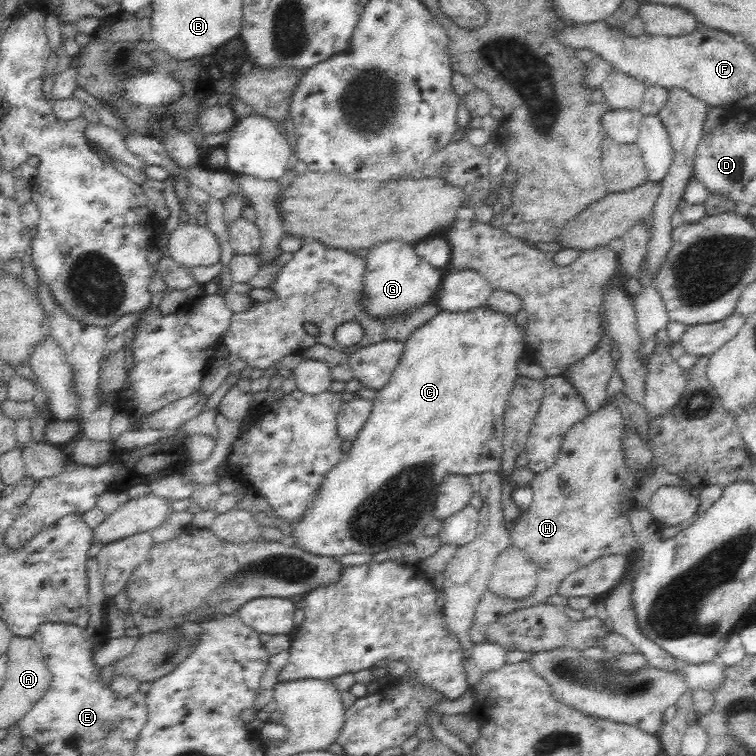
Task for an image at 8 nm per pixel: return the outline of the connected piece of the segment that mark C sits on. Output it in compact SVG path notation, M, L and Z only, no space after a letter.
M487 305L466 310L466 312L450 312L448 310L441 310L441 312L428 320L427 323L417 327L410 336L403 342L404 350L400 357L399 363L396 365L394 372L391 374L391 379L388 384L384 385L377 391L376 398L372 400L372 412L364 424L364 428L360 430L358 439L352 443L351 450L345 452L344 458L340 460L340 464L336 464L326 480L322 482L320 490L316 492L314 500L312 500L306 516L293 525L293 533L288 540L290 544L305 548L306 551L320 556L341 557L343 554L360 553L368 554L376 553L378 551L388 550L391 546L404 547L408 543L414 542L418 537L424 536L422 531L428 520L433 518L432 513L435 507L437 494L440 483L443 482L446 476L452 474L481 474L484 472L493 472L497 474L502 485L502 513L504 519L509 523L513 523L520 515L517 506L510 498L510 492L514 489L510 476L502 471L502 454L503 454L503 436L504 436L504 414L508 397L518 374L518 363L520 358L524 356L524 350L528 346L526 328L518 325L515 321L515 316L509 316L502 312L495 312Z

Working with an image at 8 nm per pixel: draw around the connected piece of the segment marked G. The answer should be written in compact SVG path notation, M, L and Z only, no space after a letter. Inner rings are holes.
M388 240L374 246L368 254L368 268L364 272L363 306L370 317L394 316L404 319L414 308L433 301L436 291L442 284L444 270L436 270L431 264L414 252L414 246Z

